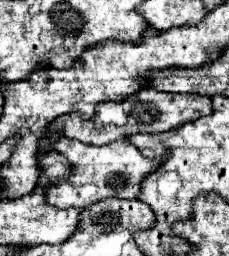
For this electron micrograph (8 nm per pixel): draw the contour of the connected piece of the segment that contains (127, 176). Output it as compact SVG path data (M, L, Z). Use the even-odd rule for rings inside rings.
M62 138L60 142L56 142L54 150L66 156L68 166L72 168L68 178L52 182L44 188L46 202L56 208L86 208L104 198L136 198L140 194L140 180L148 172L154 172L156 164L160 162L144 158L142 152L128 144L126 138L104 146L90 146L80 140Z

